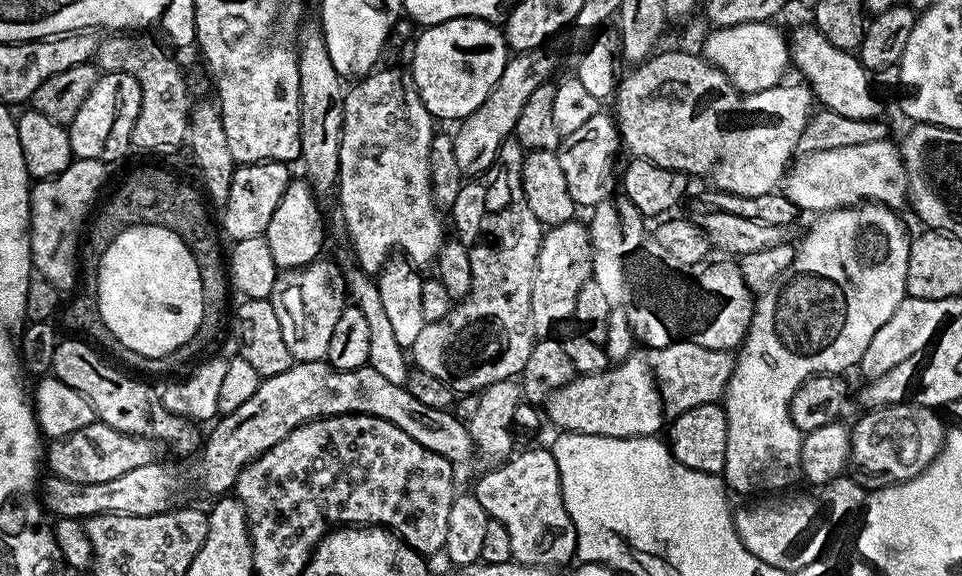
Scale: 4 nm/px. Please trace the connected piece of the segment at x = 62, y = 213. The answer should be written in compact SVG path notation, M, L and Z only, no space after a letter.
M73 159L72 164L66 166L66 170L62 170L62 174L35 181L28 193L28 233L32 267L39 276L54 282L54 286L61 290L67 290L76 284L76 247L80 244L80 227L83 226L84 219L85 224L89 219L93 211L92 203L95 202L96 195L99 194L100 187L108 176L104 168L107 167L102 160Z

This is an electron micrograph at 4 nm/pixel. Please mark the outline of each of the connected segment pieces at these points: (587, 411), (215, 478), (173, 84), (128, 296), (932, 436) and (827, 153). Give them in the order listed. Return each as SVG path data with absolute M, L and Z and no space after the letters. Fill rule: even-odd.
M680 338L661 348L637 347L619 362L613 363L605 372L577 375L562 390L554 390L546 402L546 420L557 424L557 429L578 434L594 434L622 438L623 436L656 436L665 426L694 406L717 403L728 390L736 356L732 352L710 350L698 346L690 338Z
M306 360L303 362L293 363L290 370L282 374L265 376L260 381L258 390L254 390L254 395L234 410L234 414L220 416L219 419L211 425L212 433L207 433L198 455L195 457L196 465L193 466L192 472L196 475L196 480L208 492L215 494L228 494L235 489L238 474L251 460L256 460L266 450L273 448L286 434L290 434L298 426L302 426L311 420L321 420L324 416L350 416L359 414L361 416L377 416L383 420L388 420L398 430L406 430L414 442L426 446L426 450L434 450L434 454L442 454L454 466L460 466L463 460L473 459L474 449L472 439L468 433L468 425L465 421L456 417L455 411L446 408L435 408L426 406L410 394L407 387L395 385L387 378L382 378L378 371L365 366L354 370L353 372L343 372L332 367L331 364L324 360Z
M108 34L96 45L94 63L101 73L117 72L130 74L138 82L142 90L142 106L138 110L138 122L134 122L131 147L141 148L144 152L156 152L159 148L176 148L188 139L188 114L190 99L188 100L188 84L184 81L184 72L180 64L171 56L173 53L159 39L151 40L148 34Z
M135 224L132 228L122 229L118 234L118 238L114 238L114 242L110 242L110 246L106 246L106 250L99 253L98 260L100 260L100 269L96 272L96 285L94 285L96 305L100 308L102 322L106 322L110 334L114 334L114 338L118 338L118 342L122 342L122 346L126 346L134 354L158 358L159 356L165 356L174 350L178 350L183 344L190 342L190 338L194 338L194 334L204 317L206 293L204 283L200 277L198 262L194 258L191 248L188 247L188 243L185 242L181 233L175 232L174 230L166 230L157 224Z
M891 404L885 408L874 408L863 413L864 417L851 425L852 441L848 468L850 474L863 488L875 490L891 484L901 484L926 470L930 462L944 449L946 427L940 421L941 413L935 408L924 408L920 404Z
M891 139L866 142L866 146L842 146L842 150L824 150L797 159L789 167L782 191L801 213L823 214L836 208L871 202L900 210L909 203L908 179L899 147Z

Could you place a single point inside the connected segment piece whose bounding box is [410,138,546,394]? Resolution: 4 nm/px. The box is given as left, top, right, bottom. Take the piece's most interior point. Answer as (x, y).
(486, 338)

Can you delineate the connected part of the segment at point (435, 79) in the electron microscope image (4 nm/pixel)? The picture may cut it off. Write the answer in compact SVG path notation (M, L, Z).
M463 16L427 25L421 32L412 48L410 71L414 86L418 86L426 110L437 121L462 121L486 102L486 94L507 66L510 49L503 31L495 23Z

